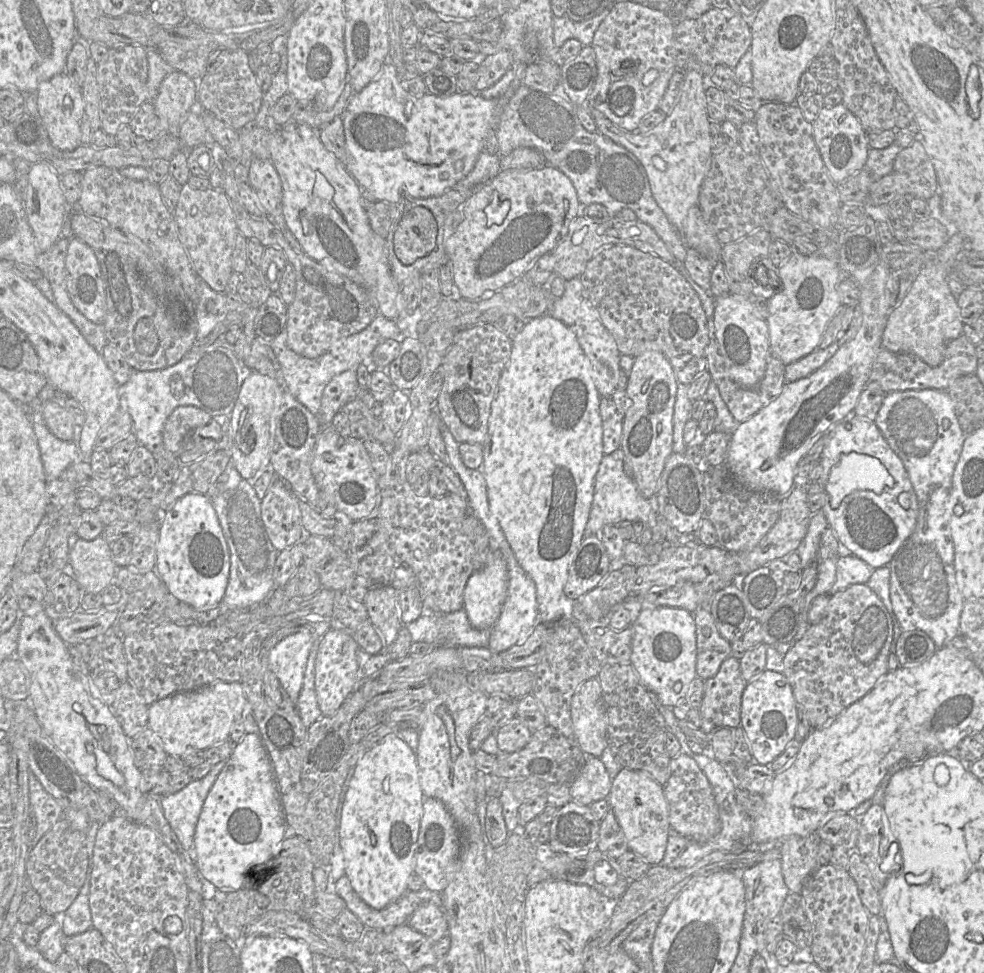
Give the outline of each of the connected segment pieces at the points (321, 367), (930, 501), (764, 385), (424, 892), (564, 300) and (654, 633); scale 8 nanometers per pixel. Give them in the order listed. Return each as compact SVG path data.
M379 313L365 329L338 340L326 353L317 358L306 358L291 350L287 343L286 329L274 339L271 349L281 368L281 385L318 417L323 391L333 377L347 370L356 370L362 363L368 363L374 349L383 341L394 339L401 343L404 338L396 321Z
M925 389L893 391L886 394L874 420L883 436L904 464L918 500L919 515L912 535L888 564L890 599L903 632L921 630L938 648L959 635L960 616L965 599L959 591L954 569L954 544L949 519L949 493L955 466L960 458L966 434L956 417L947 391Z
M709 338L709 343L705 349L707 359L707 371L711 375L711 380L716 384L720 396L727 405L730 413L734 419L741 423L753 415L755 415L760 409L772 402L781 393L785 384L785 365L777 358L773 353L768 355L766 370L761 381L750 388L742 387L735 383L726 372L724 360L719 353L716 338Z
M347 876L336 880L335 893L344 900L346 908L355 914L365 927L382 930L407 924L415 909L423 903L432 903L442 907L441 892L423 888L419 891L407 891L383 909L373 909L354 891Z
M579 277L567 280L563 295L552 301L546 314L551 315L571 328L577 319L577 310L582 299L583 286Z
M643 607L634 620L632 628L631 665L647 691L655 693L664 706L672 709L681 698L689 698L691 685L697 677L697 638L693 613L672 607Z

